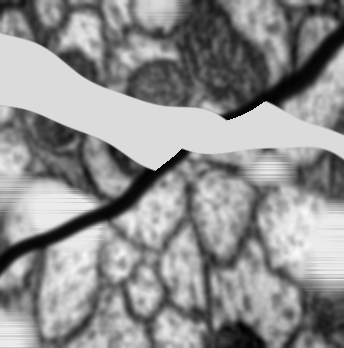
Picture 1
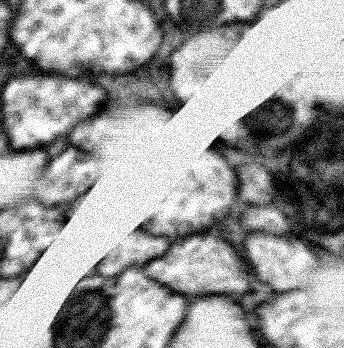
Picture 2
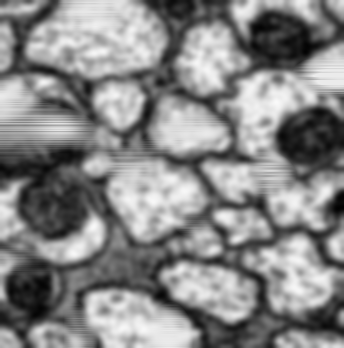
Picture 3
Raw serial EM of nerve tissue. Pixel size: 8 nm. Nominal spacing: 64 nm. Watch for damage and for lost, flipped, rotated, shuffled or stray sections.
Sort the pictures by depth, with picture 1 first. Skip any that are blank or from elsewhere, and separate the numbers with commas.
1, 3, 2

